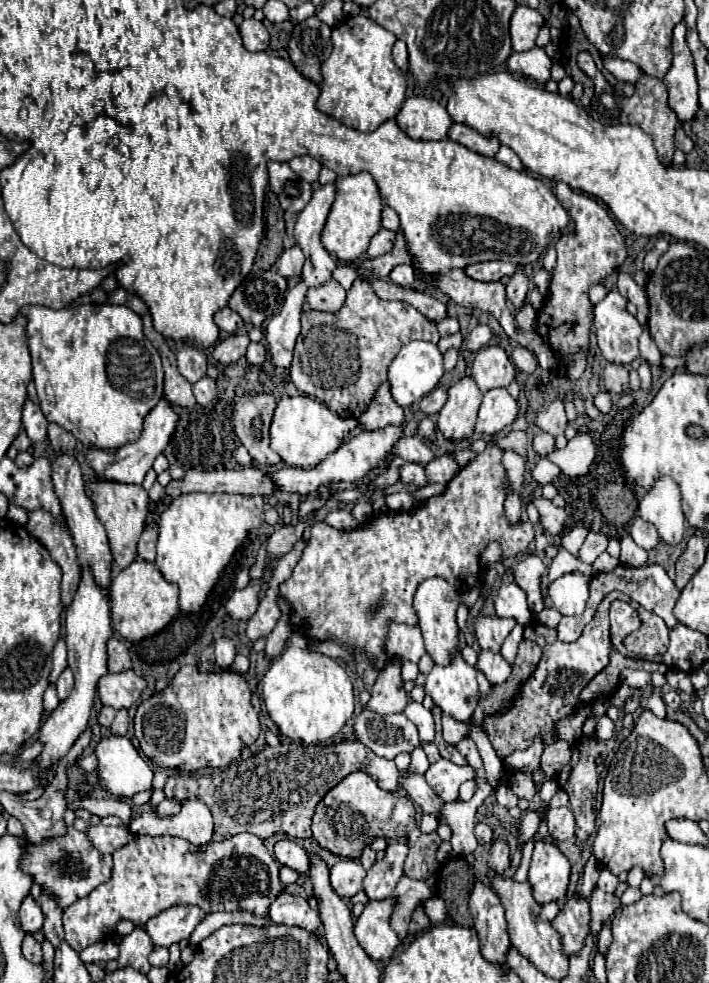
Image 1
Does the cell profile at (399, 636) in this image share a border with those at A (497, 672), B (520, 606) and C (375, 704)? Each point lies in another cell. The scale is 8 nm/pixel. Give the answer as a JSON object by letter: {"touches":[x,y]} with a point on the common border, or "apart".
{"A":"apart","B":"apart","C":{"touches":[395,658]}}

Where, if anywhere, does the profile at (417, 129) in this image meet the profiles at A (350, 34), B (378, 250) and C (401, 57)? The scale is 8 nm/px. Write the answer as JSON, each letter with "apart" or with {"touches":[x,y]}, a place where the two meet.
{"A":{"touches":[400,108]},"B":"apart","C":"apart"}

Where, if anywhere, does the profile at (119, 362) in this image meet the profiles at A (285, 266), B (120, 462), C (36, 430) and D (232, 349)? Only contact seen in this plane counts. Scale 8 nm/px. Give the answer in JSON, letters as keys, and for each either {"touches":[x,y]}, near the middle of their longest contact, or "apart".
{"A":"apart","B":{"touches":[131,441]},"C":{"touches":[43,412]},"D":"apart"}

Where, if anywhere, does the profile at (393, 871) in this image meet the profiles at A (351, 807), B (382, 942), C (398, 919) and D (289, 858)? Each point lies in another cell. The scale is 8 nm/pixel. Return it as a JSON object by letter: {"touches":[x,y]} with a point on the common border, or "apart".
{"A":{"touches":[397,839]},"B":{"touches":[379,900]},"C":{"touches":[395,887]},"D":"apart"}

